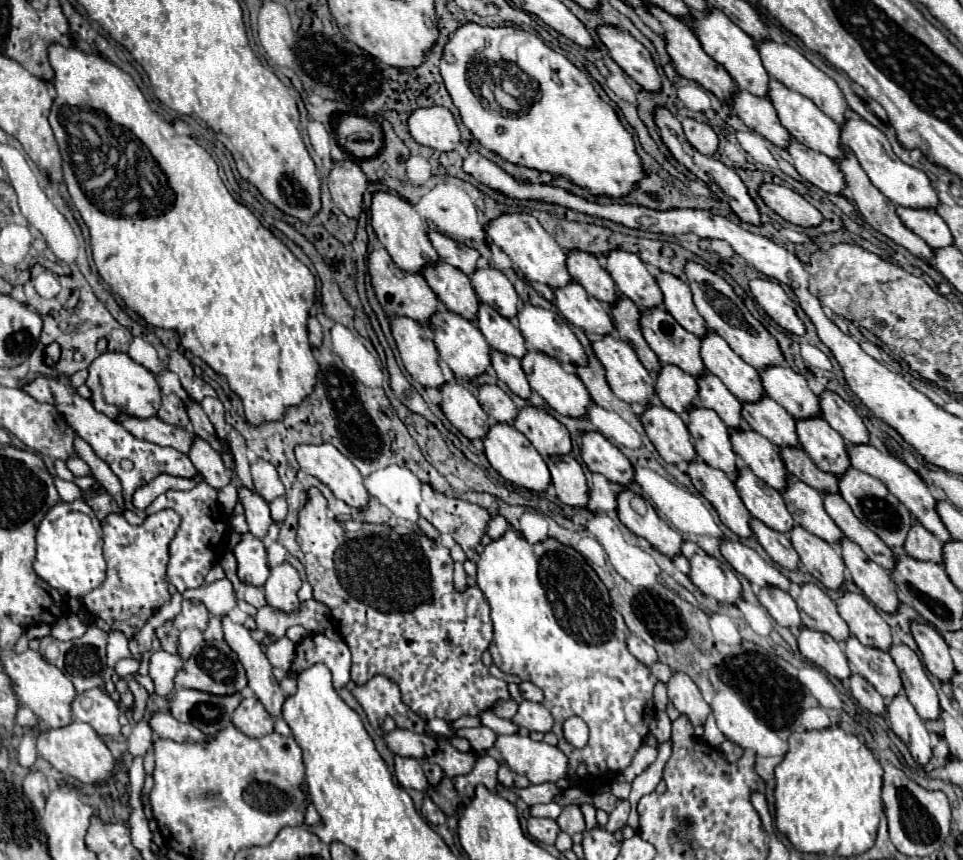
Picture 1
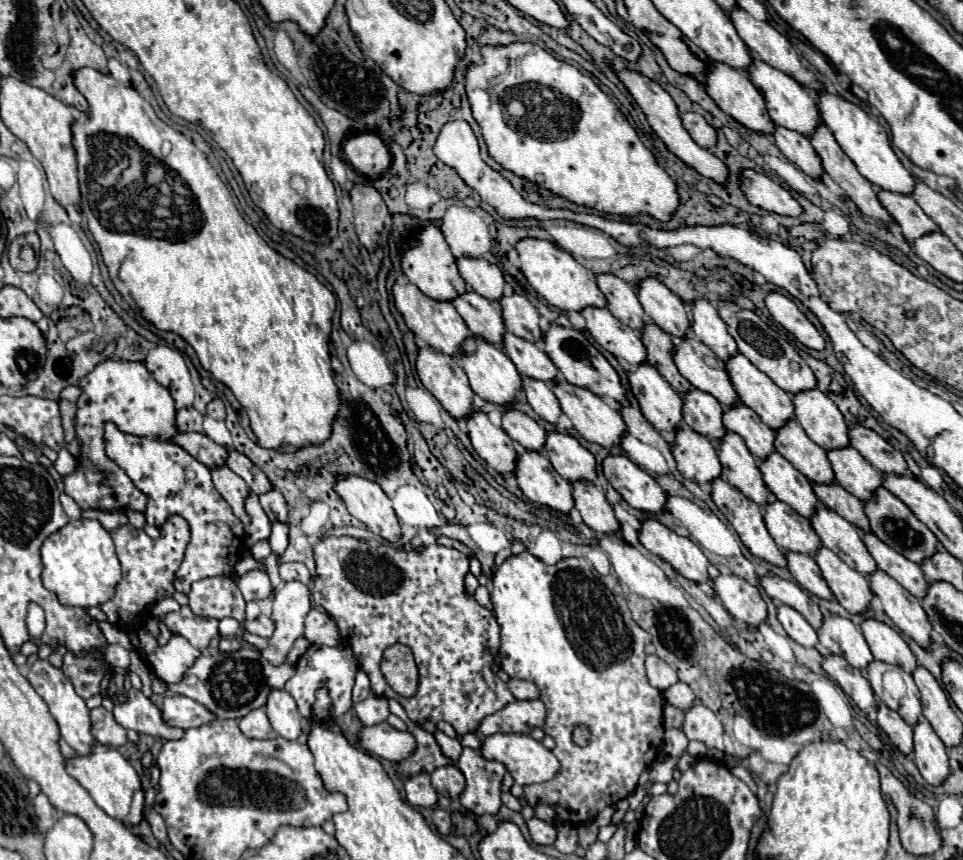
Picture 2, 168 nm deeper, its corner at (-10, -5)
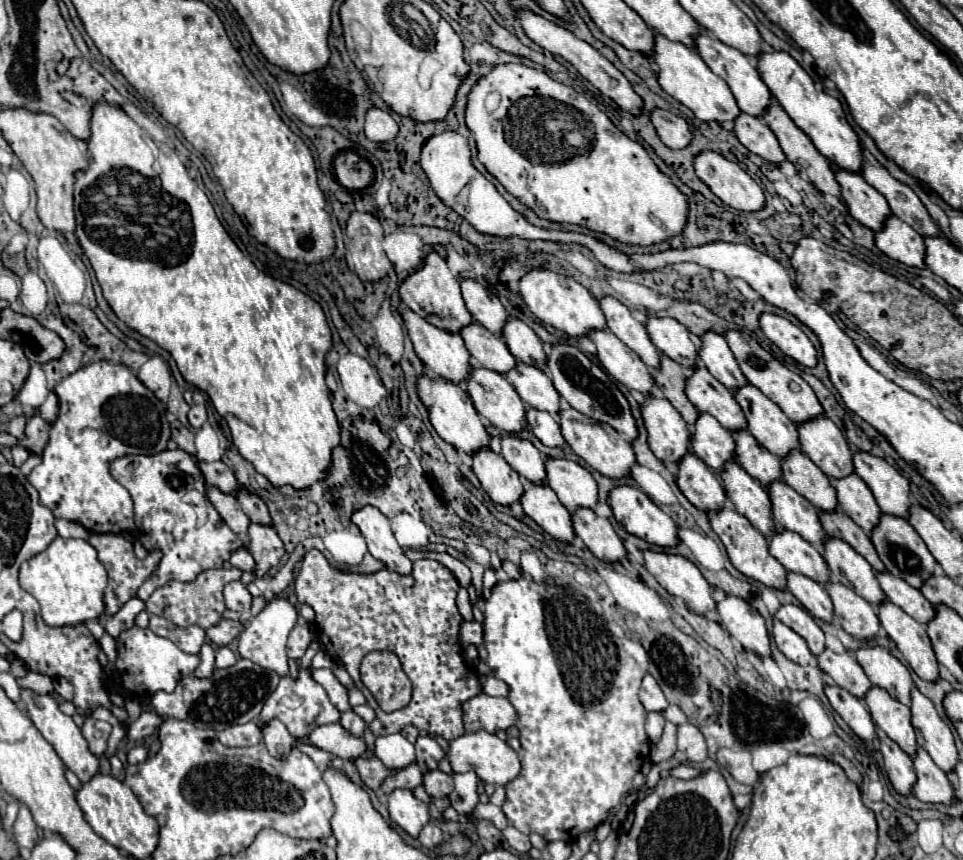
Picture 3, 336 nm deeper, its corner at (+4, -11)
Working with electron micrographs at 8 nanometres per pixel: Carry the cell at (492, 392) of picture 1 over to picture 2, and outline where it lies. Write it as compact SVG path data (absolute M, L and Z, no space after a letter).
M508 409L502 419L502 427L514 441L518 441L528 451L542 451L546 443L546 431L522 411Z

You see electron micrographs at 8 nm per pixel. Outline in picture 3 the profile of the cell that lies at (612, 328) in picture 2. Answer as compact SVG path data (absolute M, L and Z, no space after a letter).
M594 329L588 333L588 339L596 345L596 357L600 365L614 379L640 393L652 393L654 381L650 369L614 333L610 333L608 329Z

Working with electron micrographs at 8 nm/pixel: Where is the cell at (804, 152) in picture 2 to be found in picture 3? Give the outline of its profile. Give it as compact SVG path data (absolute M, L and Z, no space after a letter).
M740 113L740 117L734 121L734 131L740 143L754 155L760 155L768 163L782 163L786 161L786 155L782 153L782 147L778 145L778 137L770 133L770 127L762 123L760 117L752 117L746 113Z

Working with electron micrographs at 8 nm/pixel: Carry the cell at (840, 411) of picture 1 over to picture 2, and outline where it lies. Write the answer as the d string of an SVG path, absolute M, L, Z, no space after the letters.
M858 425L848 431L852 447L880 473L896 473L908 475L908 465L900 451L896 451L890 443L886 443L878 433Z

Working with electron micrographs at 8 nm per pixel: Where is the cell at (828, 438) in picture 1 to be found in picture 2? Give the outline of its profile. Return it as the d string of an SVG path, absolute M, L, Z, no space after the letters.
M854 447L828 451L838 485L860 501L870 501L882 487L882 475Z

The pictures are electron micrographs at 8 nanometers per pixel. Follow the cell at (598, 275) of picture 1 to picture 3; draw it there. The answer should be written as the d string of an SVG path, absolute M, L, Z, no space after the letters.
M600 297L598 299L600 309L606 317L606 327L624 343L628 345L638 357L652 369L658 367L658 349L652 345L644 325L636 321L630 313L630 309L620 303L616 297Z

